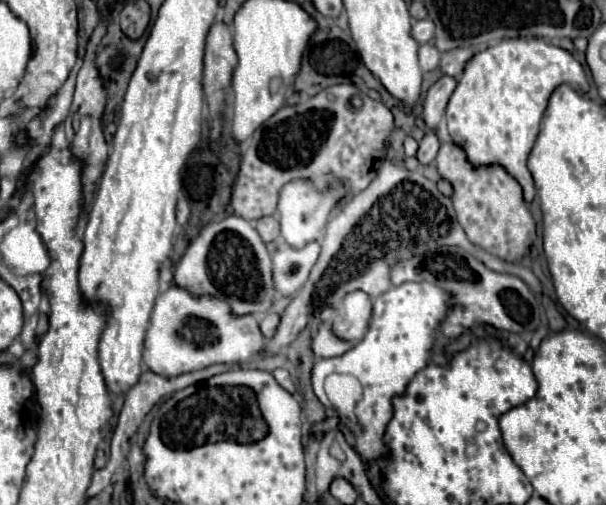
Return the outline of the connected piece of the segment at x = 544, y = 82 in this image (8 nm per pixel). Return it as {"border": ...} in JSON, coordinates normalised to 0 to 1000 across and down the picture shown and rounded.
{"border":[[[884,75],[828,79],[779,111],[736,214],[736,238],[743,242],[739,265],[746,281],[769,301],[772,321],[782,333],[832,329],[861,368],[871,404],[881,396],[884,380],[868,317],[891,261],[904,194],[924,166],[941,166],[954,186],[970,182],[967,147],[941,103],[904,91]]]}

